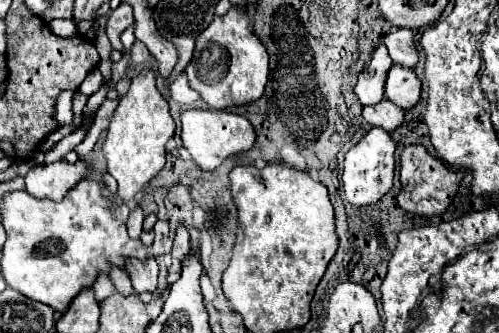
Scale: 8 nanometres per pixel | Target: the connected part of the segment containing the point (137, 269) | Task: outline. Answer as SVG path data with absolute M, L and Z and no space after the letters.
M149 257L147 261L137 261L137 259L129 259L127 263L127 275L131 279L131 285L137 293L143 291L155 291L157 287L157 277L159 277L159 265L153 257Z

